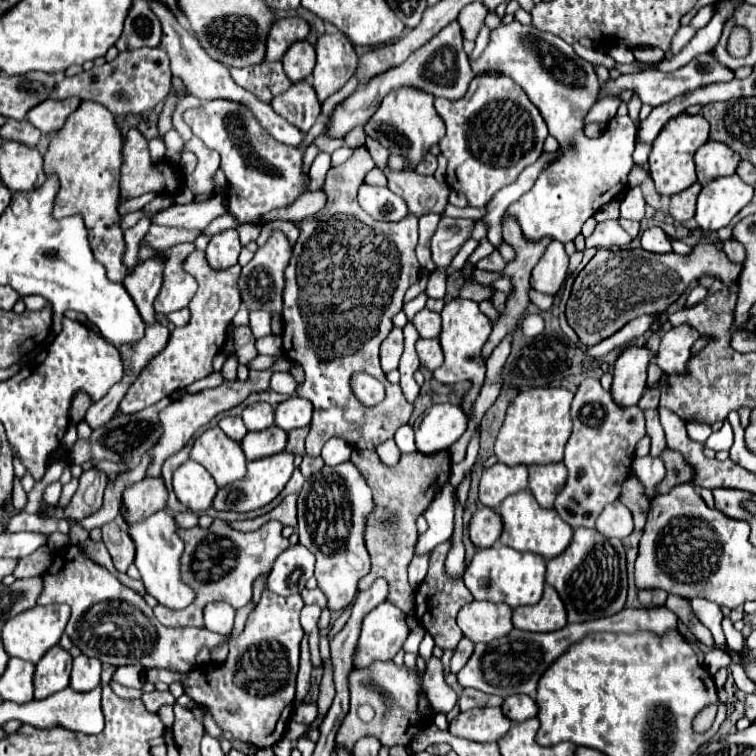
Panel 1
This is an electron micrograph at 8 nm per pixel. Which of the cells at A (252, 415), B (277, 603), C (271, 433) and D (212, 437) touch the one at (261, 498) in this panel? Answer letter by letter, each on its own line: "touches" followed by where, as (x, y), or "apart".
A: apart
B: apart
C: touches (266, 456)
D: touches (237, 479)

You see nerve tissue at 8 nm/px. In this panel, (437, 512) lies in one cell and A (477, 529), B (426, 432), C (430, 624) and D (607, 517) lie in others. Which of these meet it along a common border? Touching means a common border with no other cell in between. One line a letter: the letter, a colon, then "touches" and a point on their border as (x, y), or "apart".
A: apart
B: apart
C: touches (438, 544)
D: apart

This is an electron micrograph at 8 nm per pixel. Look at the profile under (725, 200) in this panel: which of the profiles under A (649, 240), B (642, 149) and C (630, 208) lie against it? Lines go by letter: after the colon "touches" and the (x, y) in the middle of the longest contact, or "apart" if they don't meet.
A: apart
B: apart
C: apart

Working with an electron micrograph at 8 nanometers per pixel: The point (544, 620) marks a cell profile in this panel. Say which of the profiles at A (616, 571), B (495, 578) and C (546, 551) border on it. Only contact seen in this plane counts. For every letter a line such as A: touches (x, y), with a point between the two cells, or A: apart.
A: touches (560, 599)
B: touches (533, 603)
C: apart

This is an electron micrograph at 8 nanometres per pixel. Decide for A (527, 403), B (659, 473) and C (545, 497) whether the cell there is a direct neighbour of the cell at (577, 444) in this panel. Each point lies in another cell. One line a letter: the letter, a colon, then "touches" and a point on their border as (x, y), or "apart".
A: touches (571, 425)
B: touches (632, 463)
C: touches (564, 484)

